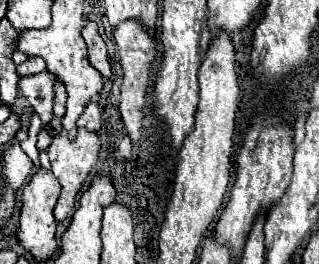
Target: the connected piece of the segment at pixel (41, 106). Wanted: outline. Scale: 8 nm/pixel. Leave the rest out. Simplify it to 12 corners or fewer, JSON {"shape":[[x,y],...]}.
{"shape":[[52,72],[20,78],[20,92],[30,98],[44,130],[54,118]]}

